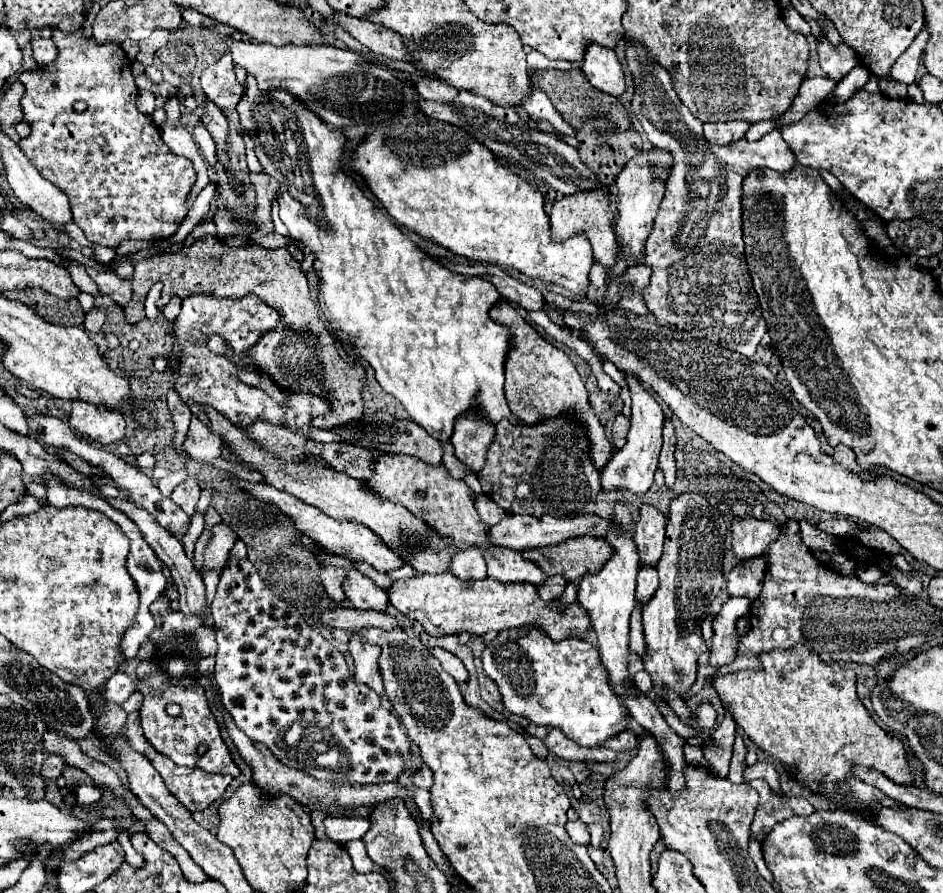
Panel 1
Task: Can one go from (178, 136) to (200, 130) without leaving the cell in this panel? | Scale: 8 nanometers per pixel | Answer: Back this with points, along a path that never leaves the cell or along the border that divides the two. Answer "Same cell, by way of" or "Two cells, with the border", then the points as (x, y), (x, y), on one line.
Two cells, with the border (192, 134), (194, 141), (197, 142), (197, 144), (199, 145), (199, 150), (203, 158), (205, 159), (205, 161), (210, 166), (211, 169)

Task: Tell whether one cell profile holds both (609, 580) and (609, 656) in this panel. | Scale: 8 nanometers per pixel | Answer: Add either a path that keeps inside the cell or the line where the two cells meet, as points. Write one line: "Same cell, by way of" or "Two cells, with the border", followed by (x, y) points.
Same cell, by way of (608, 618)

